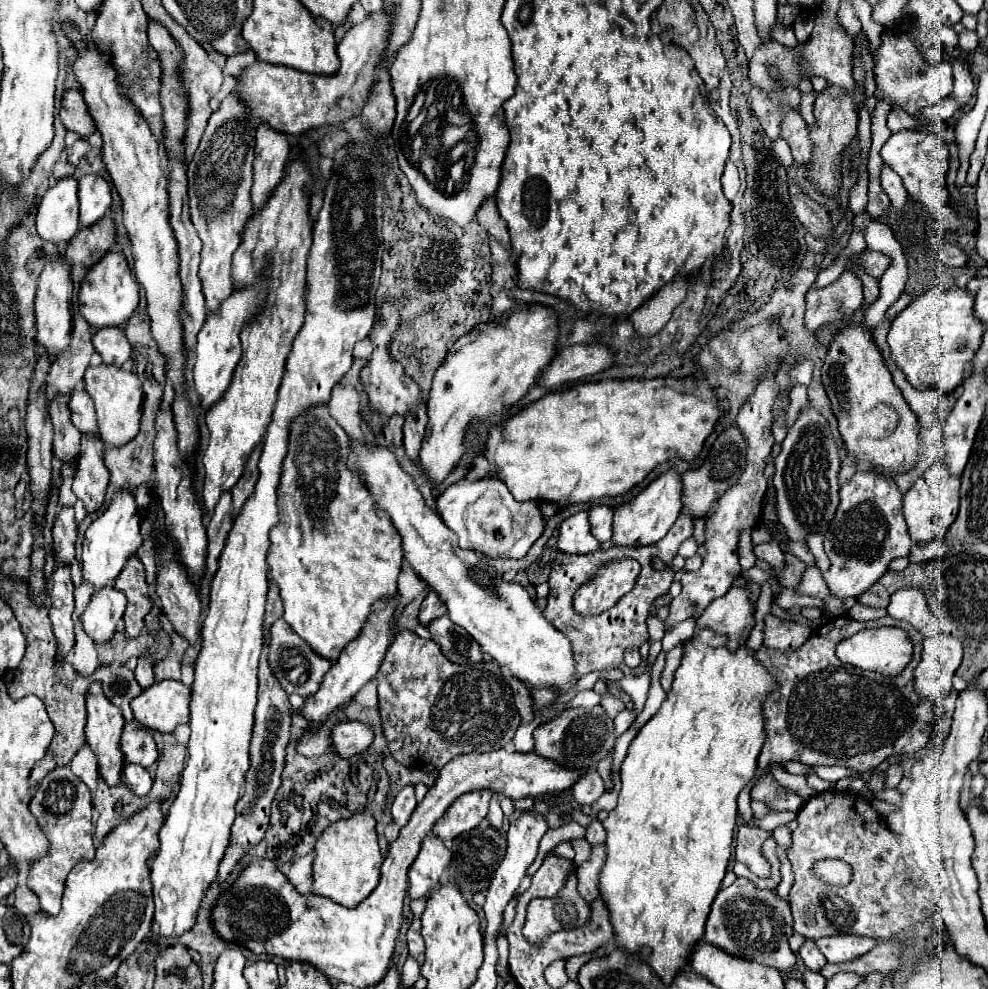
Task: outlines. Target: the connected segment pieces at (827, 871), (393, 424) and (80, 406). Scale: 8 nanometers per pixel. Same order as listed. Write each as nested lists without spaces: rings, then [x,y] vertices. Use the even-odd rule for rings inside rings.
[[[822,859],[814,867],[814,875],[828,885],[844,886],[852,879],[852,869],[848,863],[840,863],[840,859]]]
[[[392,415],[390,421],[384,425],[384,437],[388,445],[402,445],[402,423],[404,417],[402,415]]]
[[[72,391],[72,401],[70,401],[70,411],[72,411],[72,423],[78,431],[82,433],[98,433],[98,423],[96,423],[96,411],[94,403],[88,393],[84,391]]]

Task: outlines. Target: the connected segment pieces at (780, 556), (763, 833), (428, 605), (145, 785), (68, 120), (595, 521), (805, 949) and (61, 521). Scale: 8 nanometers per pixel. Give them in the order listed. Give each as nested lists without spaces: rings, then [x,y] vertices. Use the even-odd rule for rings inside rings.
[[[772,539],[770,543],[755,546],[753,553],[757,559],[768,561],[769,565],[774,568],[774,576],[776,576],[784,566],[784,554],[779,547],[777,539]]]
[[[740,825],[737,834],[736,860],[747,865],[748,869],[761,878],[770,876],[770,864],[763,857],[763,842],[771,837],[770,832],[761,828]]]
[[[430,591],[428,597],[424,599],[422,607],[420,607],[418,621],[420,621],[420,625],[428,627],[430,621],[434,621],[434,619],[438,619],[438,617],[442,617],[442,615],[446,615],[446,605],[440,601],[440,597],[438,597],[434,591]]]
[[[132,763],[124,765],[124,781],[130,787],[130,791],[136,795],[148,795],[148,791],[152,789],[152,777],[140,765],[132,765]]]
[[[68,89],[62,95],[62,107],[60,107],[60,121],[68,131],[76,131],[82,139],[86,139],[90,133],[96,131],[92,117],[88,115],[86,103],[82,99],[82,93],[76,89]]]
[[[598,505],[592,507],[588,511],[588,521],[592,527],[592,535],[596,535],[596,539],[600,539],[600,543],[610,541],[612,537],[612,509],[606,505]]]
[[[810,939],[804,941],[804,945],[800,947],[798,955],[800,955],[802,963],[806,965],[806,969],[810,969],[810,971],[820,971],[826,965],[826,957],[820,953],[816,943],[810,941]]]
[[[62,507],[56,515],[52,537],[54,537],[54,555],[58,565],[70,565],[74,561],[74,545],[76,545],[78,525],[74,521],[74,509]]]

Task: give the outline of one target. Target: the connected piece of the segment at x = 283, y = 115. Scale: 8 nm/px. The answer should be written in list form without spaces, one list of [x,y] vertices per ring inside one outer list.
[[[384,11],[372,13],[366,21],[354,25],[338,45],[338,57],[342,61],[340,69],[338,73],[328,77],[256,61],[238,75],[236,95],[238,99],[242,99],[254,119],[268,123],[268,127],[286,135],[300,135],[314,127],[334,125],[352,119],[354,111],[360,109],[368,97],[368,91],[374,83],[376,63],[384,59],[388,31],[390,21]]]

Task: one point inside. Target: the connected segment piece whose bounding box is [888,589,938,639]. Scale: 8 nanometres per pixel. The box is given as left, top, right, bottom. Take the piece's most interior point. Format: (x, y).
(909, 605)

